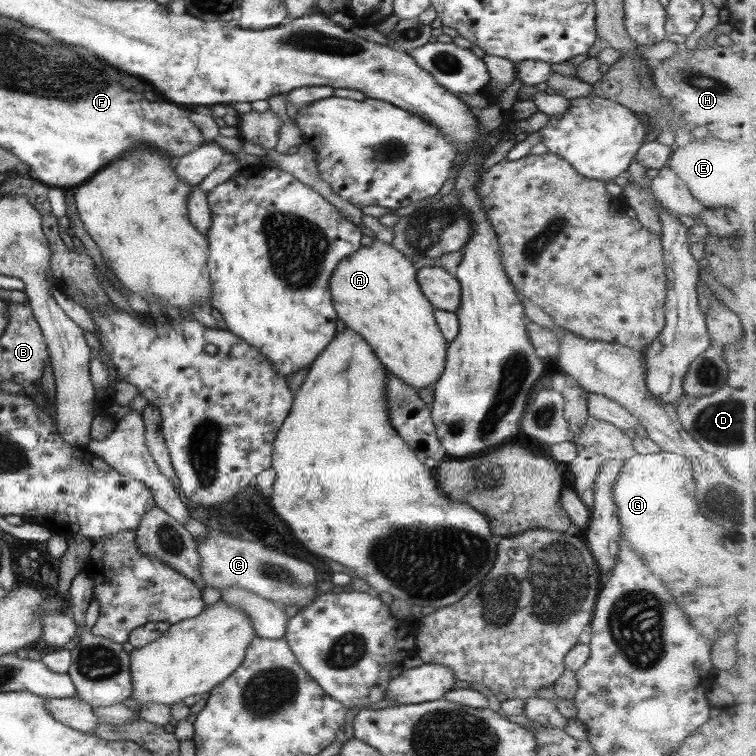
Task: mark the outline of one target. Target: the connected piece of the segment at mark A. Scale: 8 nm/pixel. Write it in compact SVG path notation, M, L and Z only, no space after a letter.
M373 238L373 242L369 246L359 246L355 252L348 254L346 257L340 258L331 271L330 277L327 278L327 288L329 296L331 297L332 307L335 311L336 317L343 322L344 328L352 330L355 334L358 334L369 345L369 348L373 351L373 354L380 360L380 363L384 366L385 371L390 375L399 378L399 381L403 381L405 384L412 386L415 390L421 387L427 386L430 382L437 381L437 378L441 376L444 367L444 358L448 342L442 337L441 331L433 318L432 304L427 302L427 299L421 294L419 285L416 281L416 270L413 268L413 263L407 260L400 252L397 252L390 244L380 242Z

